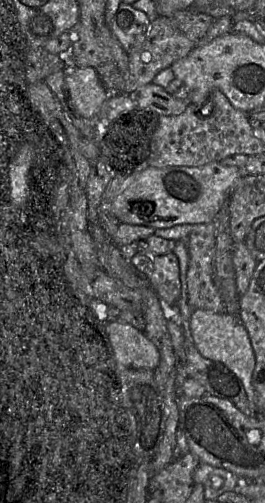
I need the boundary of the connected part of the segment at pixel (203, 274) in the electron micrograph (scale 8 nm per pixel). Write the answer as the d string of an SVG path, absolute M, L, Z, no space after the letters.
M214 222L193 224L186 244L189 253L186 276L188 303L194 309L224 312L224 303L213 280Z

